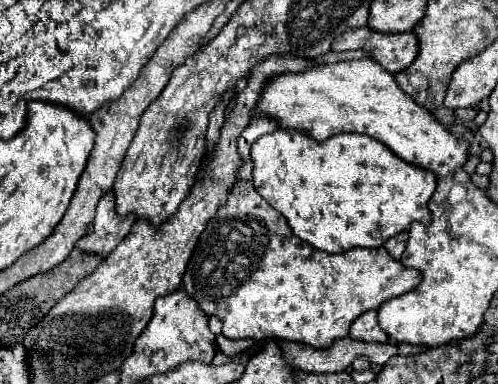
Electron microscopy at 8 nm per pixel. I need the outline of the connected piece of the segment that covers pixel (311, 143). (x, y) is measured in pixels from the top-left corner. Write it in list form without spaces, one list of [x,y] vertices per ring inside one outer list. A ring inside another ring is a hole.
[[[276,129],[252,145],[252,161],[252,181],[258,193],[286,217],[296,237],[326,253],[342,253],[354,247],[382,247],[390,237],[406,231],[412,221],[430,223],[428,199],[436,191],[436,175],[402,161],[386,145],[368,135],[342,133],[320,143],[302,133]]]

